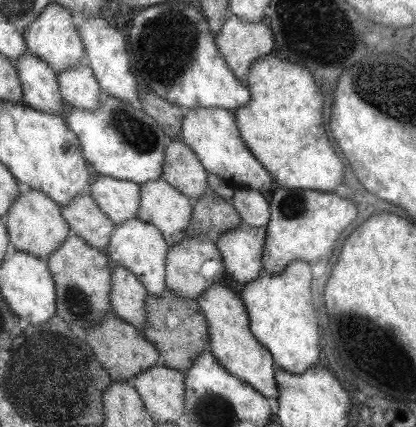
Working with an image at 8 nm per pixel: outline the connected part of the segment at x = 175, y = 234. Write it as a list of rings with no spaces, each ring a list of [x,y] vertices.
[[[162,178],[141,183],[140,190],[140,208],[136,217],[156,226],[168,246],[183,241],[189,235],[193,200]]]

